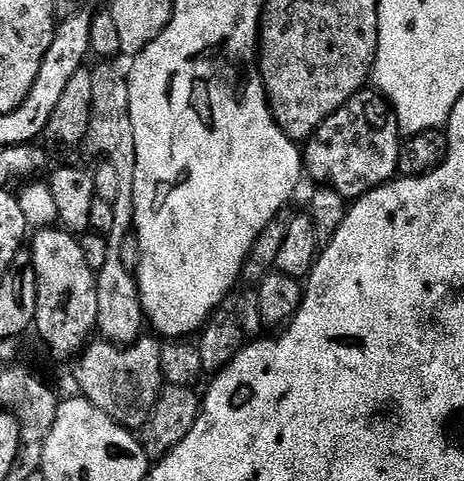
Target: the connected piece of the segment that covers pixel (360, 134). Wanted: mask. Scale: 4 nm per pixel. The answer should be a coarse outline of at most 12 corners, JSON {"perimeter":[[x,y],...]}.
{"perimeter":[[356,93],[303,145],[303,169],[346,199],[398,176],[388,101]]}

